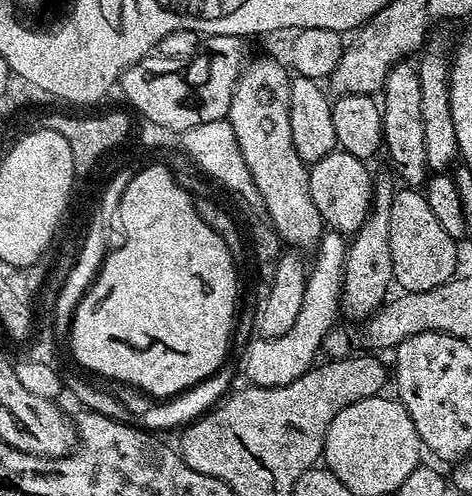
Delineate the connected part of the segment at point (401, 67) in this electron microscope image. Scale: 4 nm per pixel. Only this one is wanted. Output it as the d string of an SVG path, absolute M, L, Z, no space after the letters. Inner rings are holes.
M414 63L394 64L383 83L381 93L383 113L383 144L397 175L407 186L419 186L426 181L429 169L425 162L425 126L421 122L421 82Z

